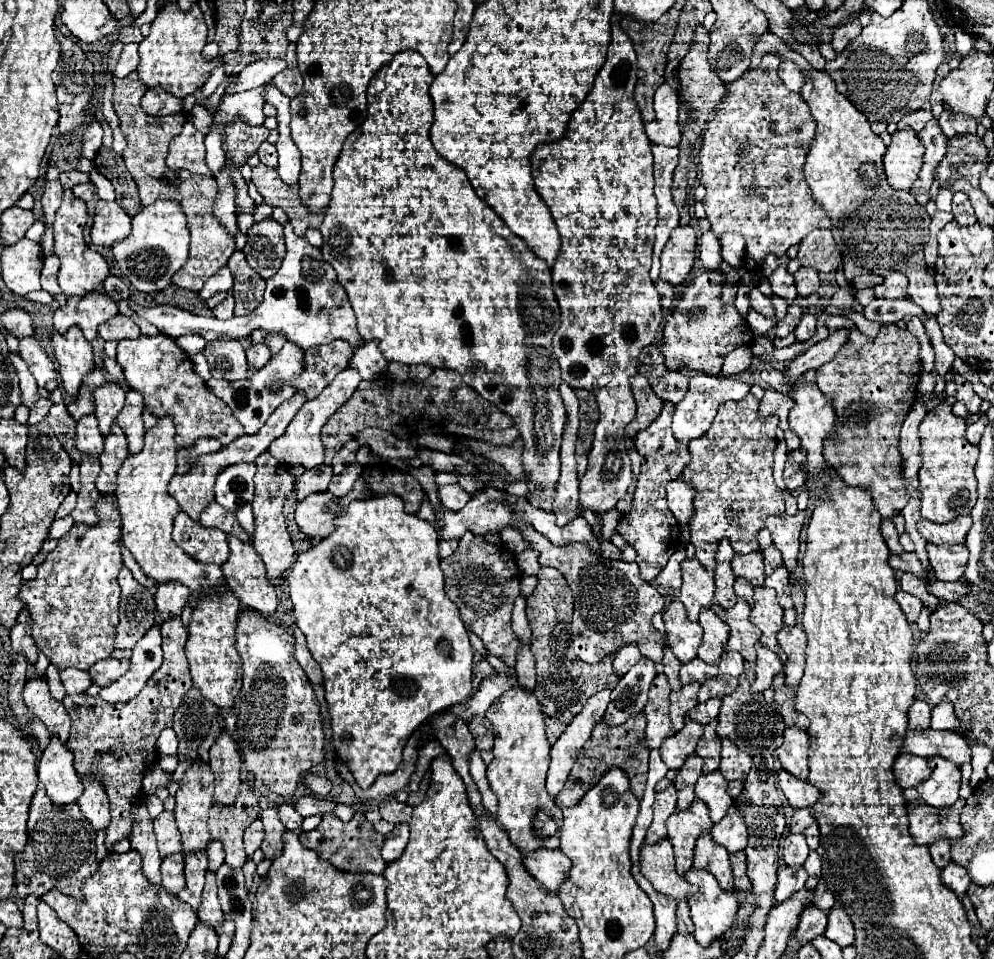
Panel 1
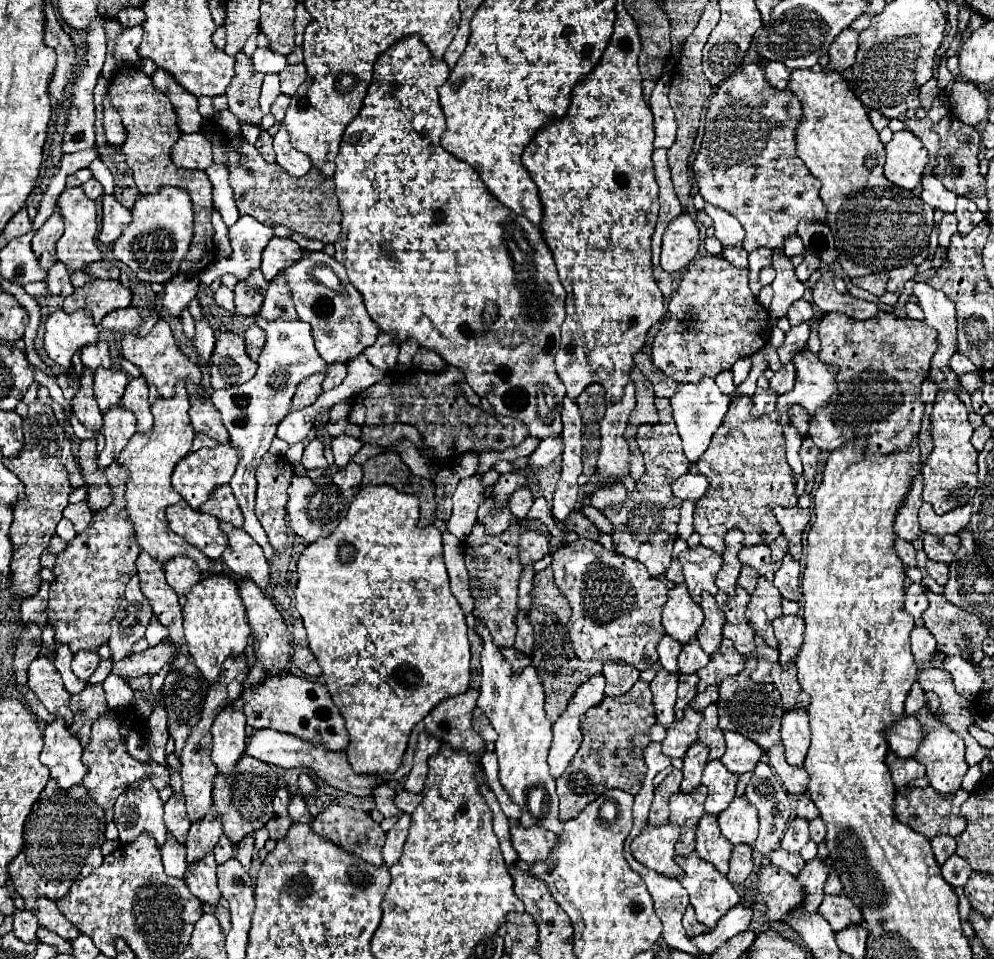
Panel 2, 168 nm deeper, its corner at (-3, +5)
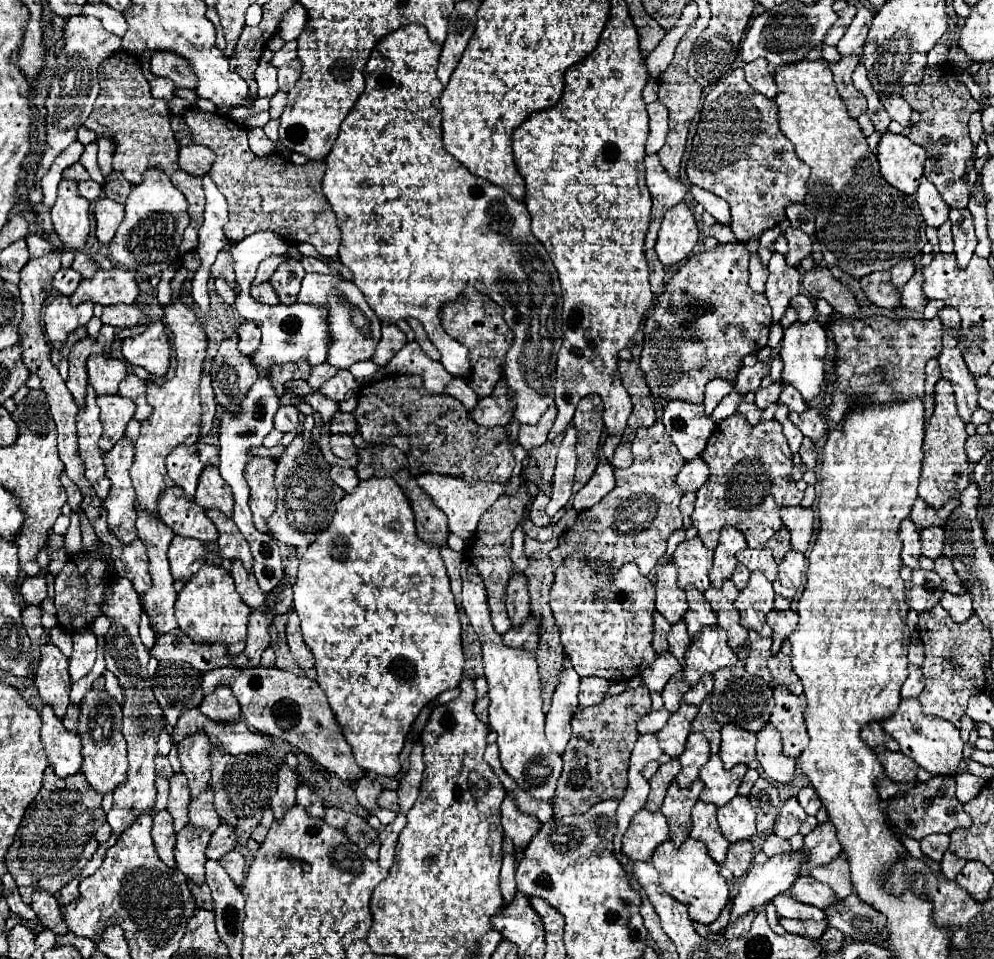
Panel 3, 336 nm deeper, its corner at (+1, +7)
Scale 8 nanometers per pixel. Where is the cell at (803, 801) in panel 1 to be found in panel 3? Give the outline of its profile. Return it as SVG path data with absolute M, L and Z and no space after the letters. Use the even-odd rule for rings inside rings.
M771 723L757 733L757 759L765 775L777 783L789 783L795 775L795 759L781 753L781 735Z

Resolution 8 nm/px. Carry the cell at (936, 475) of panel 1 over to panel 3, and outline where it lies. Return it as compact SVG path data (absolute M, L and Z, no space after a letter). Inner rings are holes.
M939 379L935 385L935 411L925 427L925 459L919 485L919 497L925 499L929 507L941 509L947 503L947 499L959 497L959 491L967 487L969 461L965 455L965 441L967 441L965 423L961 421L955 407L953 385L947 379Z

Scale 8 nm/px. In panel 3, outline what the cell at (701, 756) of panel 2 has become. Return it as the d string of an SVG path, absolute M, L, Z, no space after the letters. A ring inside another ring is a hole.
M691 733L685 745L685 751L679 757L681 771L675 779L679 787L689 787L697 779L699 769L709 761L709 757L711 757L709 741L701 733Z

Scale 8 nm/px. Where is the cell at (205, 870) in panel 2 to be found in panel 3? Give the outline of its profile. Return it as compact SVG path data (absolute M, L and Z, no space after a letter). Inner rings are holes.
M185 825L181 833L177 833L177 843L175 843L175 861L181 873L195 883L205 881L205 847L209 843L211 833L205 829L197 829L193 825Z

